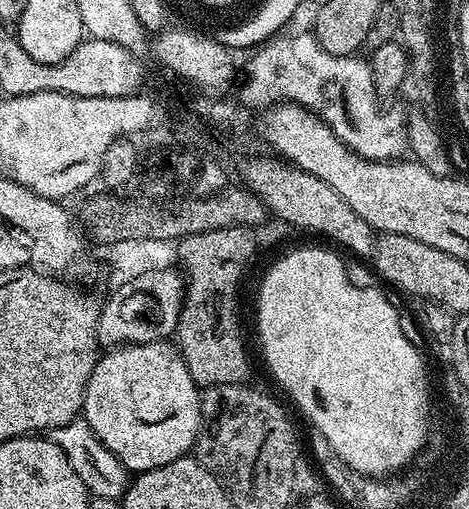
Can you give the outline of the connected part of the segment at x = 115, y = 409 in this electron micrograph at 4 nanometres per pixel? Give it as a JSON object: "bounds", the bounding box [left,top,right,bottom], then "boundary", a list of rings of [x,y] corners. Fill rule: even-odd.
{"bounds":[81,341,203,473],"boundary":[[[167,341],[129,343],[103,354],[95,360],[95,368],[89,377],[87,392],[83,398],[81,415],[90,425],[91,432],[103,442],[109,453],[113,453],[113,457],[117,457],[127,466],[128,472],[131,473],[157,469],[161,465],[169,465],[184,458],[194,448],[203,414],[199,408],[200,388],[193,381],[183,356]]]}

